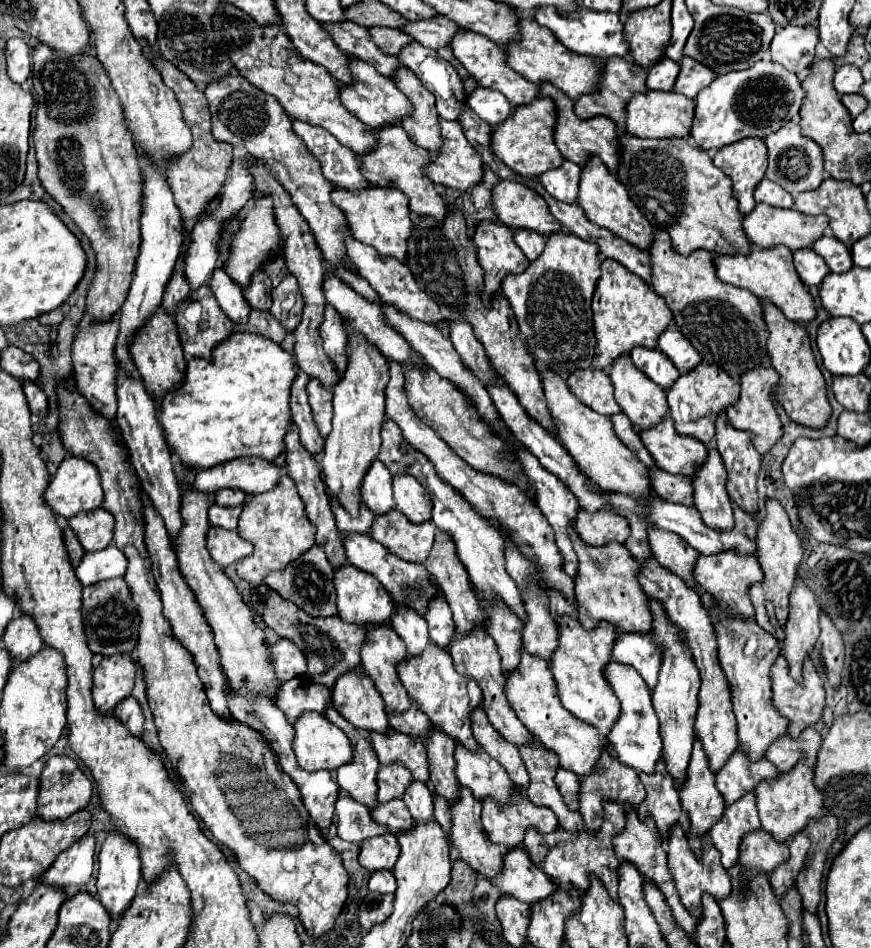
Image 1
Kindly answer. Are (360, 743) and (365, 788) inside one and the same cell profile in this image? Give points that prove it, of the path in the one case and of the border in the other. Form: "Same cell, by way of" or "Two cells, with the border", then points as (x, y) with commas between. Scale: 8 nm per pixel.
Same cell, by way of (370, 776)

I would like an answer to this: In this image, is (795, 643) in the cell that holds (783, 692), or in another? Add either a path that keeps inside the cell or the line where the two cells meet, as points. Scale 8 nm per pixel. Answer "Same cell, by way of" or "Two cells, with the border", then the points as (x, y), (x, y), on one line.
Two cells, with the border (780, 653), (785, 658), (785, 661), (788, 661), (792, 678), (800, 684), (803, 684), (802, 670), (805, 659), (810, 657)

